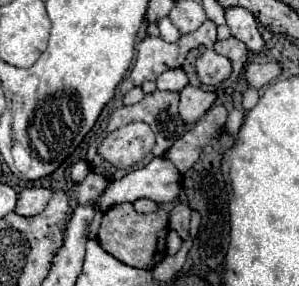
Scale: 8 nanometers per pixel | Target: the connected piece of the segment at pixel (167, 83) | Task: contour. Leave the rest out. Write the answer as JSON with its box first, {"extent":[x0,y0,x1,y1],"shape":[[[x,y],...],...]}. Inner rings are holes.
{"extent":[155,67,189,91],"shape":[[[181,67],[179,69],[167,69],[165,73],[161,73],[157,77],[155,83],[157,83],[157,89],[161,89],[161,91],[181,91],[189,83],[189,77]]]}

